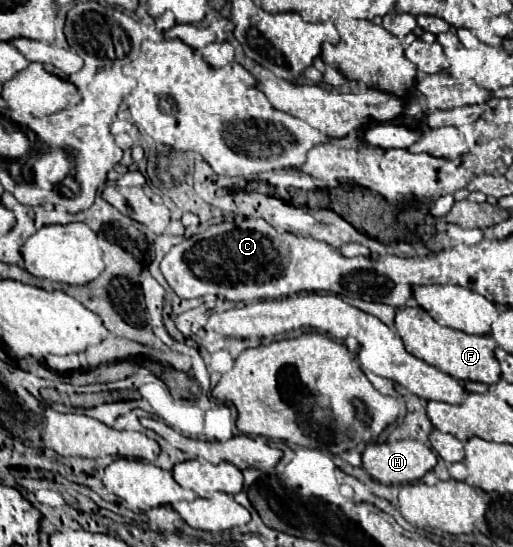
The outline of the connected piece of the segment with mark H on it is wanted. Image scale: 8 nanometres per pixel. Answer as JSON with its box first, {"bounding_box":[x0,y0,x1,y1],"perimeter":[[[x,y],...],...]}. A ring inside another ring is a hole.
{"bounding_box":[362,440,438,484],"perimeter":[[[398,440],[398,442],[382,442],[382,444],[368,444],[362,452],[364,470],[386,484],[410,484],[422,480],[426,472],[430,472],[438,462],[438,456],[430,446],[420,440]]]}

